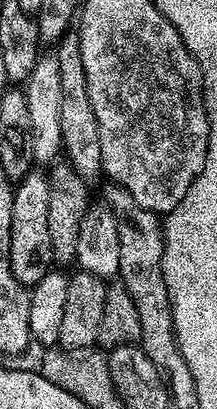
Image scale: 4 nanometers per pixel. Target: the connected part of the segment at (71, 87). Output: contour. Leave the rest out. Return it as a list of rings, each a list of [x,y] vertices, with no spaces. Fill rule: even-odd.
[[[68,32],[57,43],[57,57],[61,64],[61,132],[66,161],[71,163],[77,176],[89,184],[104,177],[101,160],[101,132],[97,128],[97,115],[89,102],[89,88],[85,84],[85,64],[81,64],[81,44],[78,33]],[[59,49],[59,50],[58,50]]]

